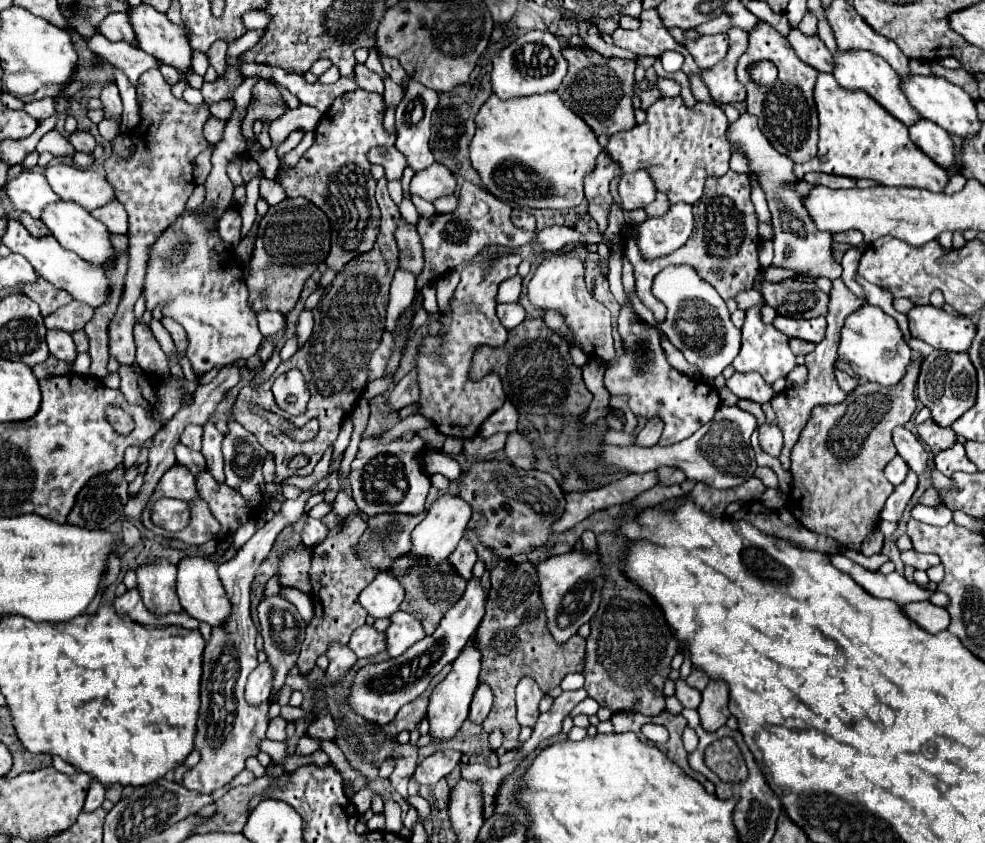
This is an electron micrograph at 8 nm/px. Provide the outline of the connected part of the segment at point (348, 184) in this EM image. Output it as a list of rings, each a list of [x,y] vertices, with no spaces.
[[[356,90],[348,96],[338,96],[332,108],[324,112],[310,150],[304,152],[300,162],[286,176],[278,178],[288,198],[304,196],[328,216],[332,226],[332,246],[326,264],[334,270],[342,270],[354,256],[368,252],[378,234],[380,210],[374,200],[376,182],[370,178],[370,162],[366,154],[372,146],[392,146],[396,140],[394,134],[382,130],[382,112],[384,100],[372,92]]]

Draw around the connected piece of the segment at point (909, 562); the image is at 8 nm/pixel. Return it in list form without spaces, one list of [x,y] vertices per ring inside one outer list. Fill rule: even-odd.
[[[914,548],[902,552],[900,558],[902,558],[902,562],[906,566],[914,566],[916,570],[928,570],[930,566],[936,566],[936,564],[940,564],[941,562],[939,556],[936,556],[936,554],[922,554],[922,552],[916,552]]]

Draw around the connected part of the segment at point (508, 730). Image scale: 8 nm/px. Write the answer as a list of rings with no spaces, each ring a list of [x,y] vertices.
[[[466,530],[464,539],[470,540],[478,550],[478,556],[486,562],[490,570],[490,592],[486,614],[482,618],[480,628],[476,630],[478,648],[482,650],[482,672],[480,680],[488,682],[494,692],[494,706],[490,716],[482,722],[482,728],[488,732],[502,730],[506,740],[506,750],[512,750],[518,744],[520,726],[516,722],[516,706],[514,706],[514,688],[522,676],[532,676],[542,692],[548,692],[560,686],[562,678],[570,672],[582,672],[586,660],[586,640],[580,636],[572,636],[564,644],[556,644],[552,634],[548,632],[548,622],[544,616],[544,606],[540,600],[536,566],[532,562],[512,562],[508,558],[496,556],[490,548],[480,544],[480,536],[476,530]]]

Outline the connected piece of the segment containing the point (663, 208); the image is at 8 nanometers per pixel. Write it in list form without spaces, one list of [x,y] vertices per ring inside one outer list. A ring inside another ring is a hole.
[[[658,192],[658,194],[656,194],[656,200],[654,200],[652,204],[648,204],[644,210],[646,210],[648,216],[664,216],[664,214],[668,212],[668,208],[670,208],[668,198],[666,198],[662,192]]]

